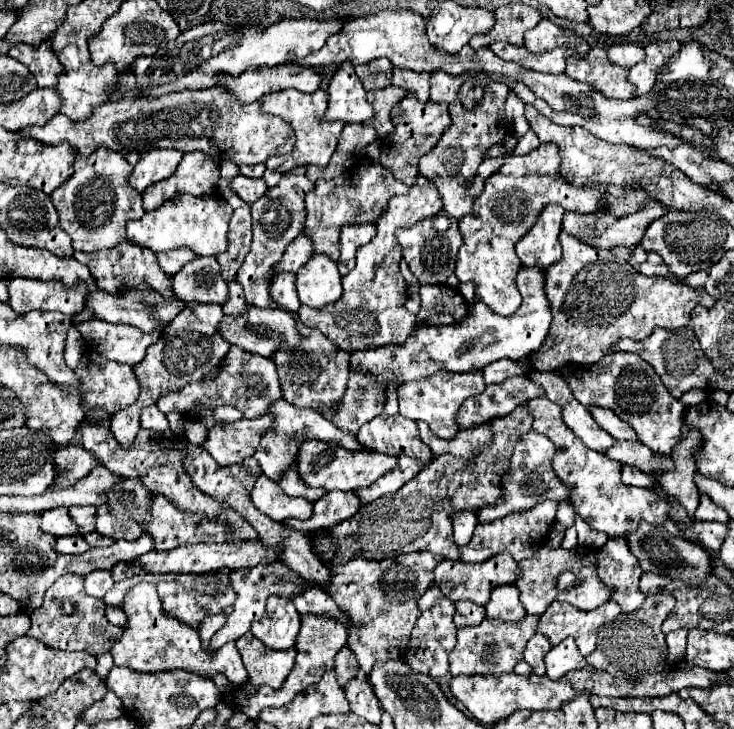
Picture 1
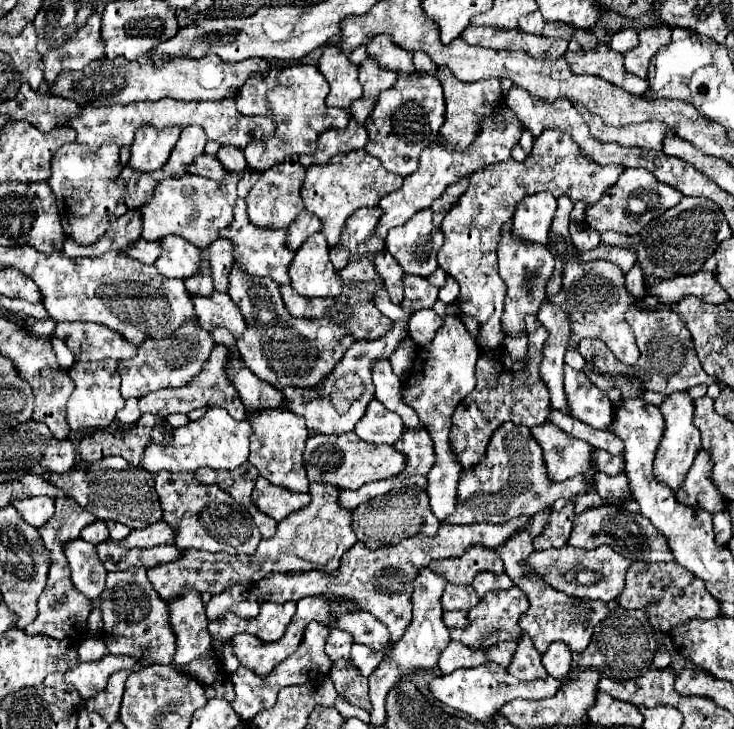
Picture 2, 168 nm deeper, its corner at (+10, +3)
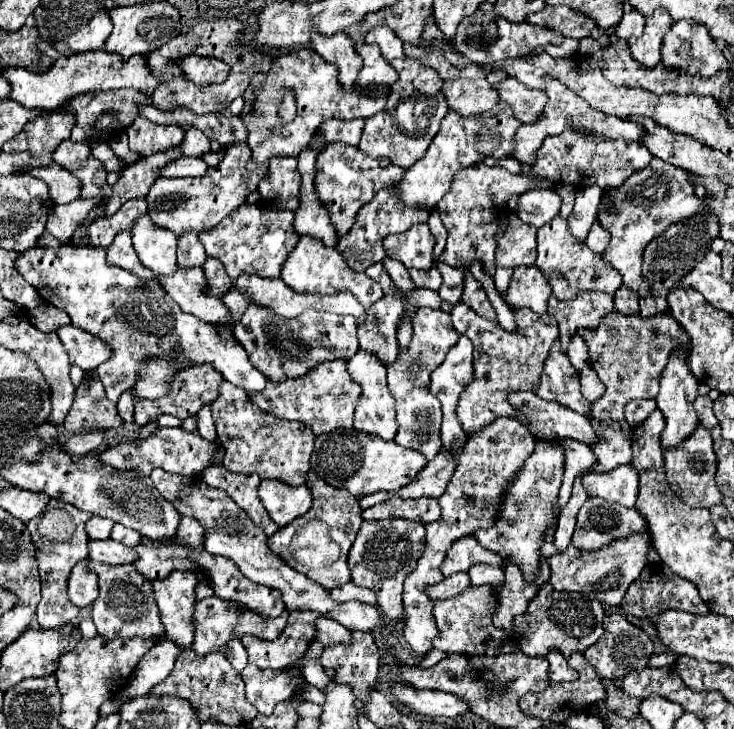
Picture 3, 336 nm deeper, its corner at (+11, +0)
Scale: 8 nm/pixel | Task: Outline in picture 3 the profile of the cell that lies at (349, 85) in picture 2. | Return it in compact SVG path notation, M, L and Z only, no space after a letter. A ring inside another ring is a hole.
M312 32L310 40L312 50L324 56L324 60L332 62L340 70L340 84L352 86L356 82L356 76L362 66L360 54L354 50L354 42L346 32L336 32L332 36L324 36L320 32Z

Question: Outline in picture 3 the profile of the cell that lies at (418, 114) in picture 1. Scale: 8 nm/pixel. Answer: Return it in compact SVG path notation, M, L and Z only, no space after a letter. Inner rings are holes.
M416 58L394 60L392 66L398 72L398 80L390 88L386 108L372 118L366 118L366 128L358 148L372 158L388 158L406 170L416 162L416 158L424 156L424 150L428 150L448 112L448 104L442 94L442 78L432 66L426 66Z

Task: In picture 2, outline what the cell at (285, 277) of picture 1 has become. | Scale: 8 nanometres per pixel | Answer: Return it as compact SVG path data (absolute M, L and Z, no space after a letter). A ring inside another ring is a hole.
M237 199L235 211L233 211L233 223L229 227L225 227L225 231L221 231L221 237L233 241L235 259L245 259L247 273L271 277L277 285L287 285L289 283L287 269L289 269L289 265L293 261L293 251L289 251L285 247L287 231L273 231L273 229L257 229L257 227L253 227L251 221L247 219L247 205L245 205L243 199Z

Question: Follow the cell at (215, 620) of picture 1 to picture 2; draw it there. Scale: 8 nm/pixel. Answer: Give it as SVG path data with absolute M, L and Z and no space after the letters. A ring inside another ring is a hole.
M189 587L181 599L169 603L169 621L177 635L177 653L173 663L187 667L193 659L211 651L211 635L207 631L209 619L201 603L201 595Z

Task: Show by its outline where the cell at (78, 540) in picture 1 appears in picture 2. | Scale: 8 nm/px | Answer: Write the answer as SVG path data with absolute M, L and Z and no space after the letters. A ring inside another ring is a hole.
M75 539L63 545L63 553L71 565L71 580L75 589L89 599L99 597L105 589L107 571L97 557L95 545Z

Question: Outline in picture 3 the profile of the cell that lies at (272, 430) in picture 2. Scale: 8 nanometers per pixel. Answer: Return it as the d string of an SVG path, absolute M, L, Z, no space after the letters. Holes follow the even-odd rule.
M222 382L218 392L220 396L210 402L210 410L218 440L226 448L224 466L236 474L258 474L262 480L280 480L290 486L306 484L316 438L312 428L256 410L256 406L246 398L246 390L232 386L230 382Z

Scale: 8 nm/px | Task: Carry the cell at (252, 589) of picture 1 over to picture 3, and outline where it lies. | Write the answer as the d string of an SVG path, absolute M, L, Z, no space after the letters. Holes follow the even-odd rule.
M392 518L392 520L366 520L356 536L356 542L350 548L348 566L352 570L352 582L356 586L364 586L376 592L378 608L384 618L402 622L404 606L402 606L402 582L412 572L412 562L416 554L422 554L424 546L424 528L420 522Z

